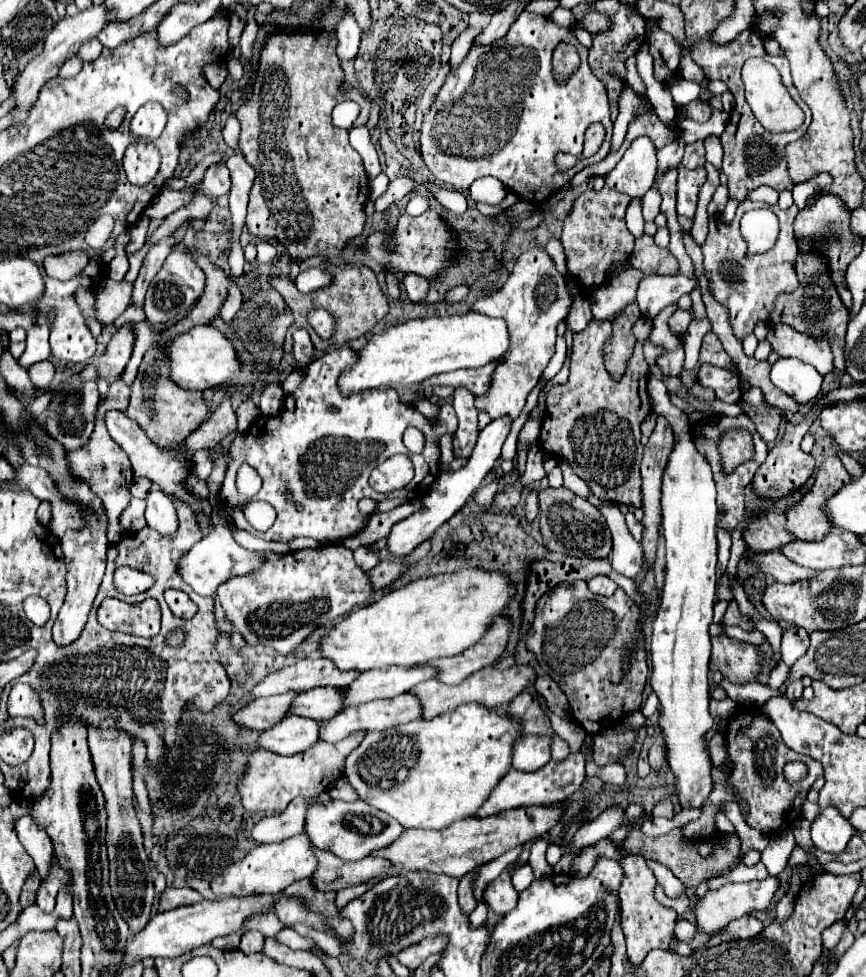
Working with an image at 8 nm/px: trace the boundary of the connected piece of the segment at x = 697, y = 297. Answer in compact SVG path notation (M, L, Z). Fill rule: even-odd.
M696 286L696 288L690 293L690 297L692 299L692 311L694 312L694 320L700 320L702 318L707 317L706 308L704 303L702 302L700 286Z

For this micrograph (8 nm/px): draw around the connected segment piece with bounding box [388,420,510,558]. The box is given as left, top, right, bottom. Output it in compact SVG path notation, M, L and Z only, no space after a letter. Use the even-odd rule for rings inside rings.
M494 420L494 422L490 422L478 434L478 442L476 442L468 462L456 472L440 472L438 480L434 480L434 484L430 486L430 490L422 498L422 508L418 512L414 512L412 516L408 516L408 518L400 520L398 524L394 524L394 528L392 528L390 536L388 536L388 550L390 550L392 556L400 558L400 556L410 554L420 542L432 538L432 534L466 504L466 500L480 488L482 480L486 478L486 474L496 464L508 432L510 432L510 420Z

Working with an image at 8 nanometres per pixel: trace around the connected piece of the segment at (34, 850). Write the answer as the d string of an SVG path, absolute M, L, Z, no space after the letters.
M22 816L22 820L18 820L18 824L16 824L16 832L18 832L20 842L28 850L28 854L34 858L34 864L40 872L40 878L44 880L48 876L48 866L52 860L50 838L46 836L46 832L38 824L34 824L32 816Z

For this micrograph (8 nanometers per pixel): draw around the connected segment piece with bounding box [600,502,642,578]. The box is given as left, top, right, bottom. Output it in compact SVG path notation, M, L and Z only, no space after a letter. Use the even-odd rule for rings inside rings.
M604 502L600 506L600 512L606 518L606 526L612 532L612 540L614 540L614 554L610 554L610 564L612 568L628 578L634 578L640 570L642 570L642 546L640 542L634 540L634 536L630 534L626 522L624 522L624 514L620 512L620 508L614 502Z

